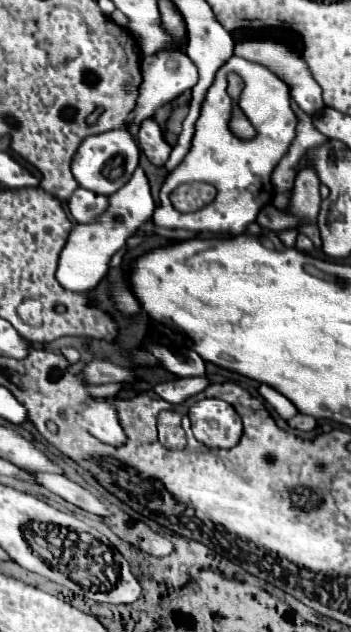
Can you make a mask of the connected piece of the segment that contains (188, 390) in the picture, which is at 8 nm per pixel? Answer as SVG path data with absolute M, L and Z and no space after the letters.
M191 377L187 381L173 379L173 381L167 381L167 383L159 383L159 385L153 387L153 391L159 393L159 397L163 397L165 401L177 405L177 403L185 401L187 397L201 393L207 385L209 385L209 377Z

